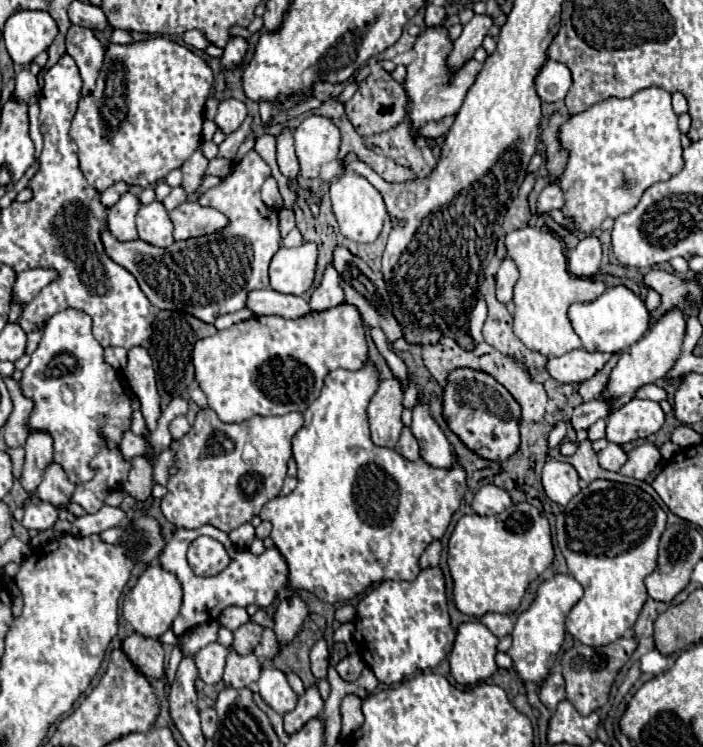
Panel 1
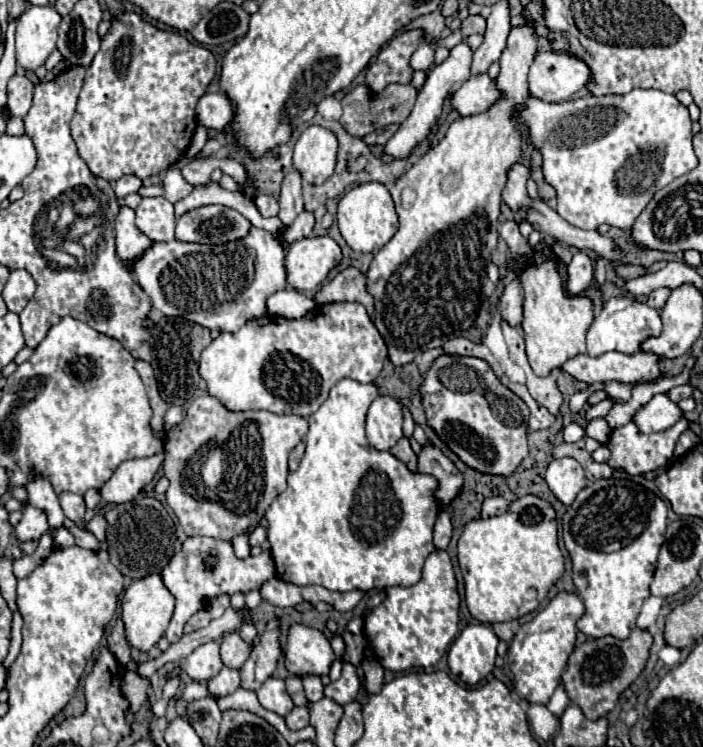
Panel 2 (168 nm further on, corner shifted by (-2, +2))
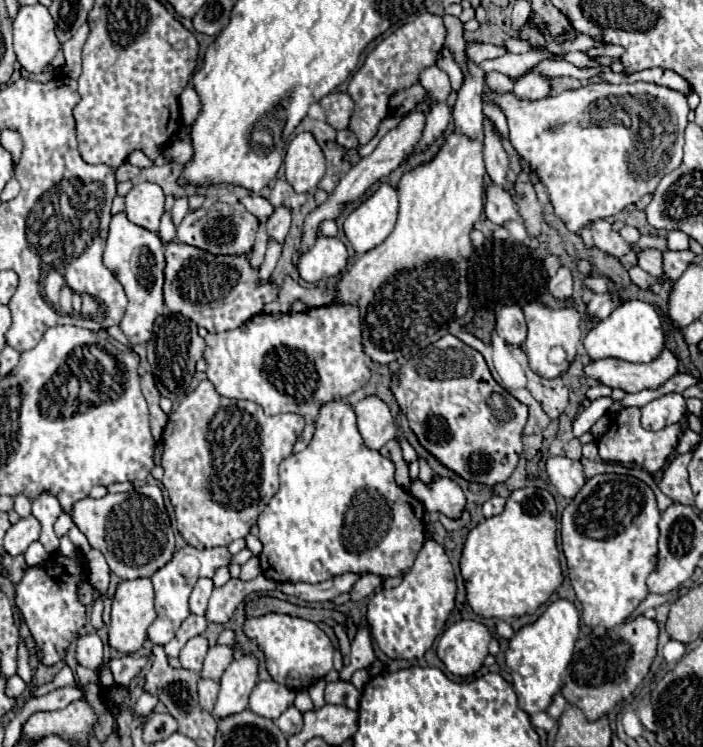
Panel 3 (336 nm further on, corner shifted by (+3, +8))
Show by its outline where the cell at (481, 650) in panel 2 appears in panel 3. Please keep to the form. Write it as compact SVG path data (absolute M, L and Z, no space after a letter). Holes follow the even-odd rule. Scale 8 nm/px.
M461 620L449 626L439 644L437 656L455 676L471 676L481 666L491 640L491 632L475 620Z

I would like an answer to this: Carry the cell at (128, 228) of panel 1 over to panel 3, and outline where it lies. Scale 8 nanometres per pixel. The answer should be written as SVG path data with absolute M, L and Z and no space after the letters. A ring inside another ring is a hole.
M119 212L111 218L107 248L103 254L105 266L117 276L123 284L125 294L129 298L127 312L121 320L121 330L129 338L131 344L143 344L153 334L153 322L163 312L163 296L161 296L161 268L165 266L163 244L157 234L133 224L127 220L125 212Z

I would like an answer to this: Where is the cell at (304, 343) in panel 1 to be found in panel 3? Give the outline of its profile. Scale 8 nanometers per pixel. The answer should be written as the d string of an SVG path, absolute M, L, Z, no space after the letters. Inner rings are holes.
M329 304L287 314L261 312L235 330L207 334L203 358L207 362L207 378L221 396L251 400L259 404L265 414L295 412L305 418L315 418L321 404L353 394L371 378L369 356L363 350L361 312L351 304Z

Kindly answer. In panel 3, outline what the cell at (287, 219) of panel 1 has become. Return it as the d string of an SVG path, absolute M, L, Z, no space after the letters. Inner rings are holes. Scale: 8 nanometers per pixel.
M277 206L271 214L271 218L267 220L267 232L271 238L275 238L277 242L283 242L287 232L291 226L291 210L287 206Z

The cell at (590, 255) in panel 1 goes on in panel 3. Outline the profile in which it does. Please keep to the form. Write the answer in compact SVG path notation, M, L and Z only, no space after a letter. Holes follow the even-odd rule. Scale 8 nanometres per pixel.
M561 266L557 270L557 274L551 278L551 284L549 284L549 292L555 296L555 298L569 298L573 294L573 274L567 266Z

